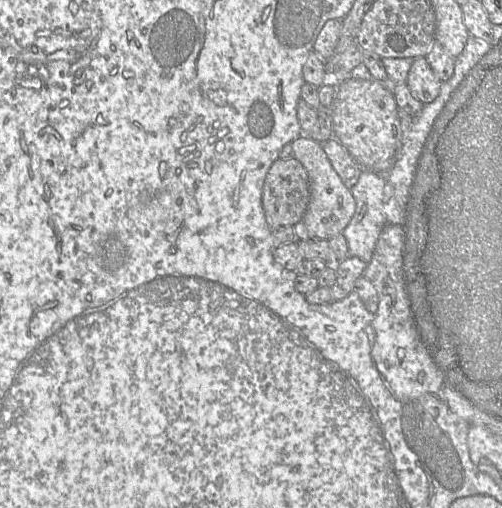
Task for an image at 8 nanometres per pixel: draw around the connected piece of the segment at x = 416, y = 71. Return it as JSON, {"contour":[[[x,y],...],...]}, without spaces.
{"contour":[[[418,57],[412,62],[406,84],[422,104],[429,104],[438,97],[442,81],[435,75],[426,57]]]}

